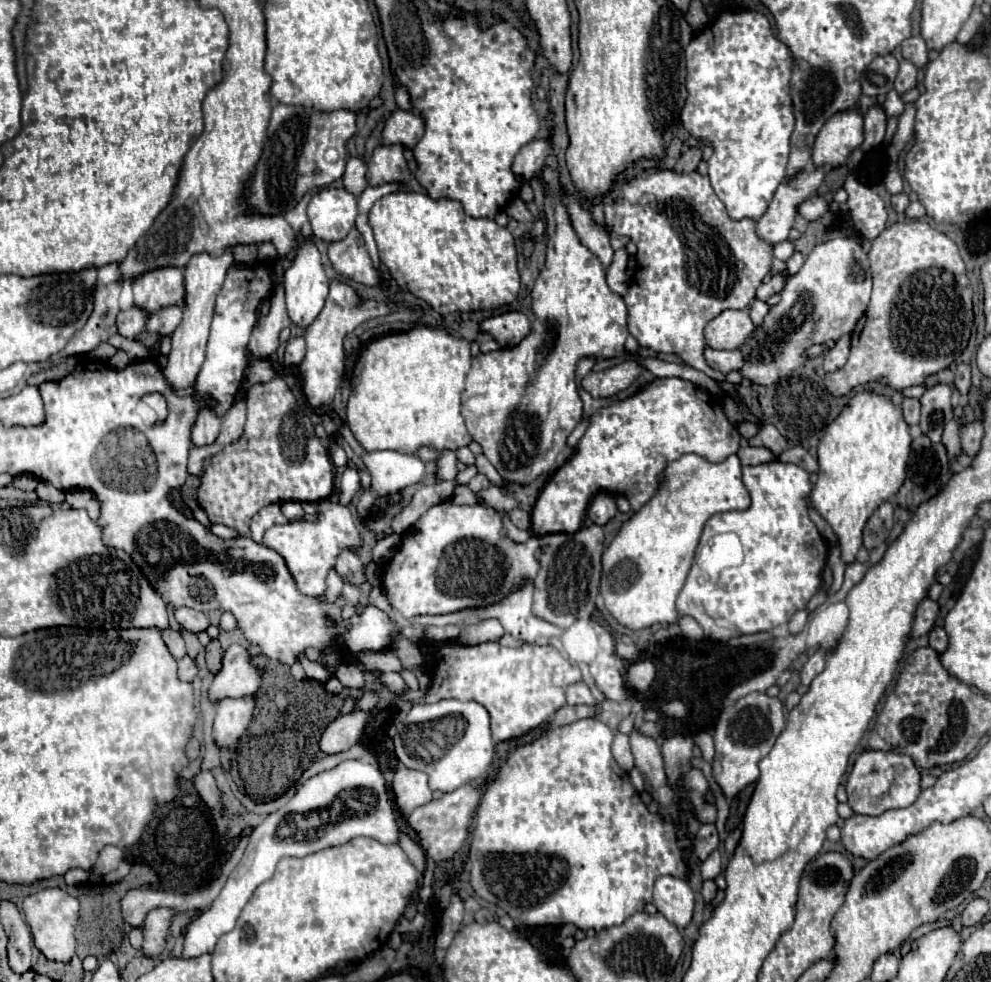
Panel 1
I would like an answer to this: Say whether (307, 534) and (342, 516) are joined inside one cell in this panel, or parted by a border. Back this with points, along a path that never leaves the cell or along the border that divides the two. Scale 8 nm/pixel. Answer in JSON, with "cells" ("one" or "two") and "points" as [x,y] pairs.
{"cells":"one","points":[[340,516]]}

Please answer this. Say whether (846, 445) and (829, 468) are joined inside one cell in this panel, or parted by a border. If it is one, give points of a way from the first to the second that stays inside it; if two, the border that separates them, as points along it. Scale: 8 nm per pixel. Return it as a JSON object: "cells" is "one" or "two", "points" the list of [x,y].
{"cells":"one","points":[[838,457]]}

